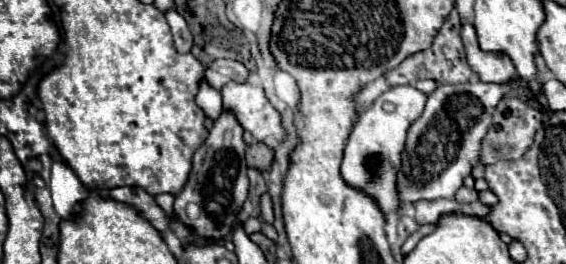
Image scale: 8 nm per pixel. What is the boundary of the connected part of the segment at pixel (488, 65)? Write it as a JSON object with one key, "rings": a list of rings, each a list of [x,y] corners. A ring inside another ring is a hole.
{"rings":[[[470,22],[462,24],[462,40],[464,40],[466,58],[482,82],[502,84],[502,82],[508,82],[510,78],[516,76],[516,66],[508,54],[480,50],[476,30]]]}

